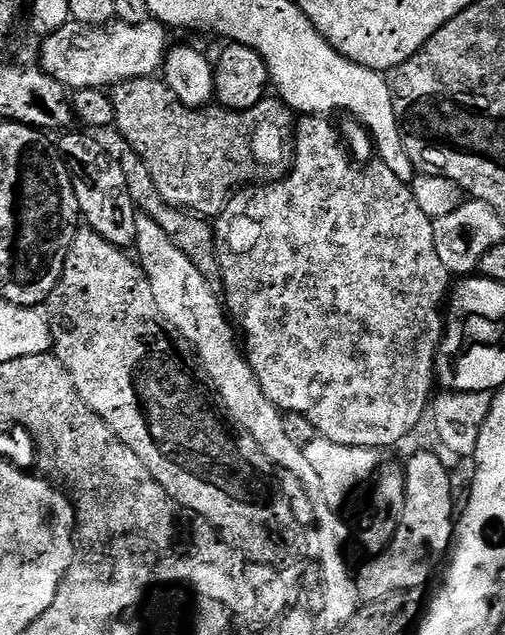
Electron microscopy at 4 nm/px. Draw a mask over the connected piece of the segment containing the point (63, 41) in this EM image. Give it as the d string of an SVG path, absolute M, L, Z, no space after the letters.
M119 19L112 24L98 27L68 20L60 29L42 38L43 50L39 53L38 64L71 91L106 90L107 85L119 87L126 81L158 74L169 48L169 29L160 21L146 20L130 25Z

